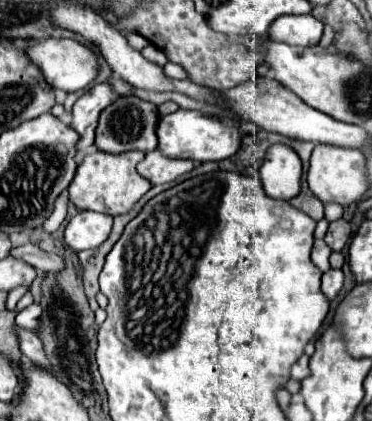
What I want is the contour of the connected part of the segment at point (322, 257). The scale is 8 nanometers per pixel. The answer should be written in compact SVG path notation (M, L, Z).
M316 240L316 242L314 242L314 248L312 248L312 262L314 262L322 272L330 270L330 262L328 262L330 252L332 252L332 250L328 248L328 244L326 244L324 240Z

